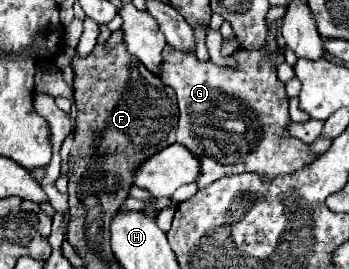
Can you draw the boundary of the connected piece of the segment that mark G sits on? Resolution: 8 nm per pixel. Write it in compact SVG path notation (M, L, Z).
M271 23L269 29L269 43L261 51L249 51L249 49L237 49L233 57L237 59L239 67L219 67L215 63L201 63L195 53L179 51L175 47L163 49L163 75L161 81L165 81L171 89L175 89L177 101L179 101L179 127L177 127L177 143L191 149L201 159L201 177L197 179L199 187L207 187L213 181L225 177L225 175L239 175L239 173L259 173L265 183L275 179L283 173L293 173L297 169L307 167L317 157L309 151L309 145L291 137L287 129L289 113L285 111L285 85L277 79L273 63L269 63L269 57L277 49L277 23Z

